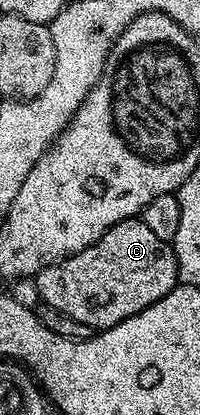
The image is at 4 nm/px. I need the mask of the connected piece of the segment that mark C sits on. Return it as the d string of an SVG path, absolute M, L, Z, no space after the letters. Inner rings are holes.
M133 219L110 227L102 239L46 267L34 280L43 304L103 331L158 303L176 288L179 275L180 262L171 244L158 239L142 219Z

